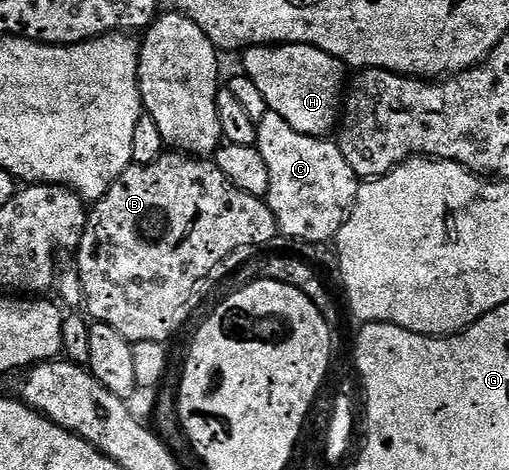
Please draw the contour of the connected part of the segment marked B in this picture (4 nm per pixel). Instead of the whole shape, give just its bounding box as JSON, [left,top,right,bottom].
[75,151,279,343]

